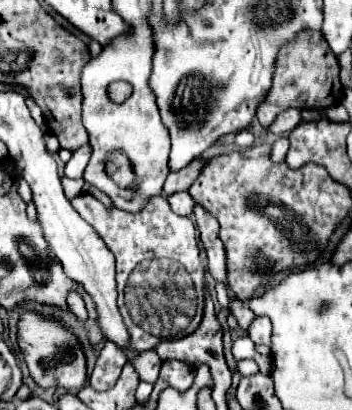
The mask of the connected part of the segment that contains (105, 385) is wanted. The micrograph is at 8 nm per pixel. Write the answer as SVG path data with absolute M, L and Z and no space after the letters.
M105 343L105 347L99 353L93 375L89 379L89 385L95 391L111 389L117 383L125 363L126 355L123 349L119 345L115 345L115 343Z

